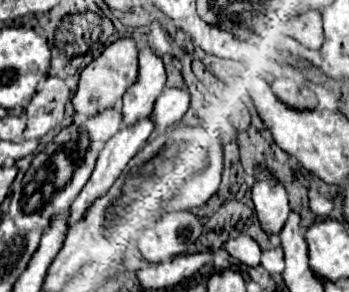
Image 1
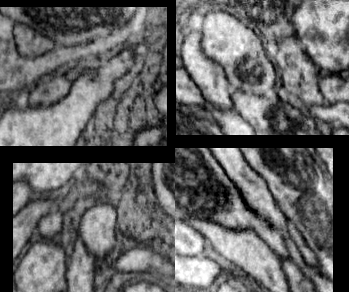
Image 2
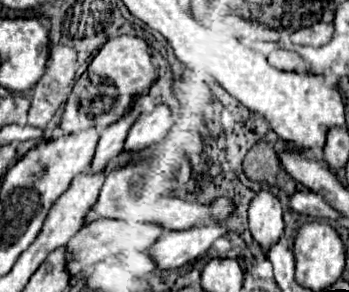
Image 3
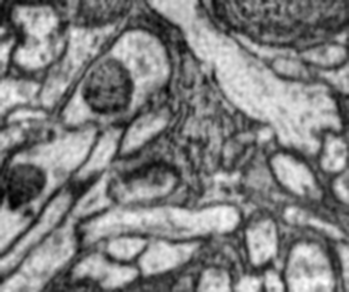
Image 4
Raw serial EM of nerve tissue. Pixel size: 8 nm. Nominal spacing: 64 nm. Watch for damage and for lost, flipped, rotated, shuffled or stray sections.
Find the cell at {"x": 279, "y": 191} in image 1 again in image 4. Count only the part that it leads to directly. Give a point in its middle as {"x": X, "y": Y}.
{"x": 261, "y": 235}

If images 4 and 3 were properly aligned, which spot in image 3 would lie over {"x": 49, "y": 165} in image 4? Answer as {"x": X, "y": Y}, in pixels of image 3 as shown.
{"x": 44, "y": 183}

